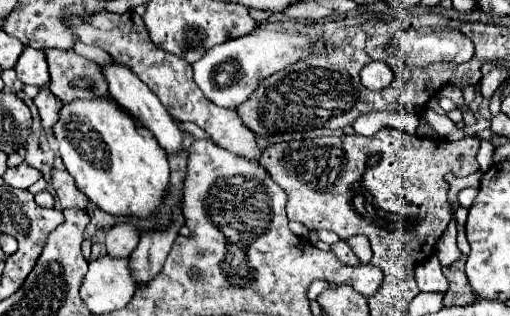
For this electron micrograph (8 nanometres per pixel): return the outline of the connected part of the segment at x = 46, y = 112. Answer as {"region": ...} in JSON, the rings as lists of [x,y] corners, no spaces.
{"region":[[[40,87],[38,95],[34,97],[34,103],[40,111],[40,117],[42,117],[42,127],[46,133],[52,131],[52,125],[56,123],[58,119],[58,109],[62,107],[60,101],[56,101],[56,97],[52,97],[52,93],[48,91],[48,87]]]}

